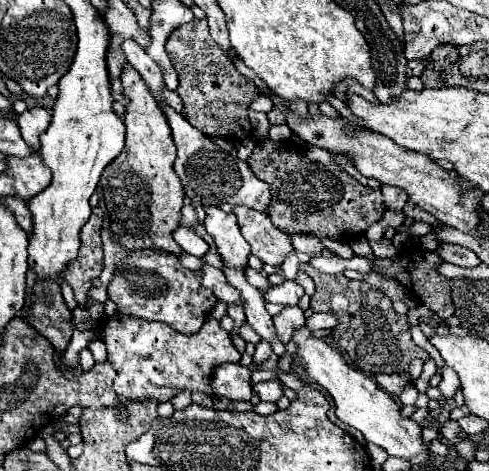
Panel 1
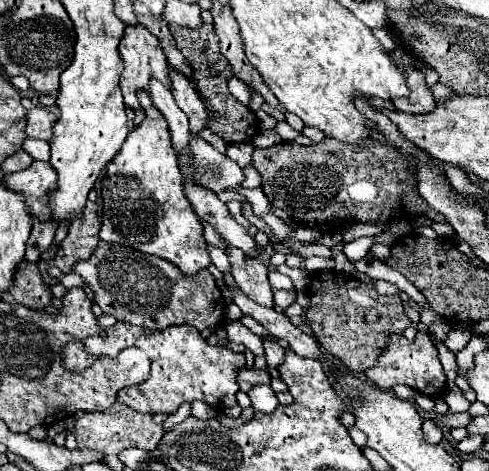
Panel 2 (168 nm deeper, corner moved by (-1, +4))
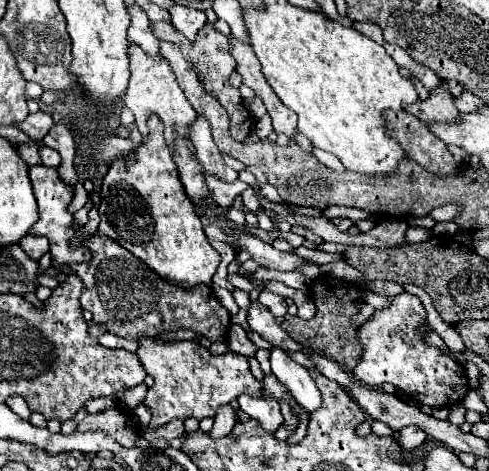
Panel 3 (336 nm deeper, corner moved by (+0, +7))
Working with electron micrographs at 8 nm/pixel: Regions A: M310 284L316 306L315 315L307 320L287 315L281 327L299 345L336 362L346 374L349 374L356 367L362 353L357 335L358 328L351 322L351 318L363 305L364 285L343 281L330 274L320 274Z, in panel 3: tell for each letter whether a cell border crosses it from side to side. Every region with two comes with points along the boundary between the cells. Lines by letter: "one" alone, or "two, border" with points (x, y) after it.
A: one

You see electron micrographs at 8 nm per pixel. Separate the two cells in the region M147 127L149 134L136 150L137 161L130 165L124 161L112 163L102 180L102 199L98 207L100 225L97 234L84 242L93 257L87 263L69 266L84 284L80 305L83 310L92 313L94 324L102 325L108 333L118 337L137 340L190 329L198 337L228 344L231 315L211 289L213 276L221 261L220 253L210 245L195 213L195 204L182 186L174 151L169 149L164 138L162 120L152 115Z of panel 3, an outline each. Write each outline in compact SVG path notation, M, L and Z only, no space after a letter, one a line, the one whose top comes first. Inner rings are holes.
M157 115L147 121L149 134L136 150L137 161L126 165L117 161L108 166L101 183L100 225L97 234L106 235L143 261L149 269L182 289L198 284L213 286L213 276L221 261L220 253L210 245L195 213L195 204L182 186L173 150L164 138L164 125Z
M93 235L84 246L92 252L91 260L69 268L75 270L84 284L80 305L92 313L94 324L132 340L190 329L198 337L228 344L231 315L208 285L198 284L187 290L162 280L143 261L106 235Z

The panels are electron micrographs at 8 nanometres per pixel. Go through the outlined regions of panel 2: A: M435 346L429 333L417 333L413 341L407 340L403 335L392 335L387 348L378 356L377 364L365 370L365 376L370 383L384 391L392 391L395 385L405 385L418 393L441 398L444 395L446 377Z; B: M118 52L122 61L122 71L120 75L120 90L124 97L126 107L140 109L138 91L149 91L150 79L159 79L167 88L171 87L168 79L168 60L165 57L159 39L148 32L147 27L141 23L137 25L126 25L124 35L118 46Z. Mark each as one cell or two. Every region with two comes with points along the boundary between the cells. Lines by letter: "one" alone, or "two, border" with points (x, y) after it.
A: one
B: one

